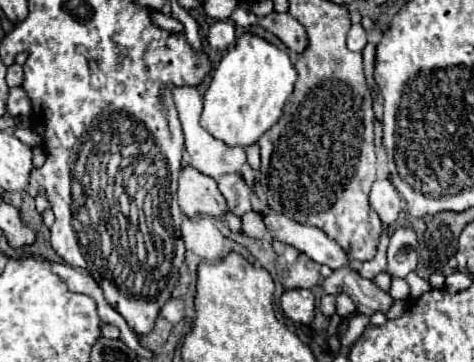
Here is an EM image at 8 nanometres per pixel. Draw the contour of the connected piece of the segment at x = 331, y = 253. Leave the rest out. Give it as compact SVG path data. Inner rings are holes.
M272 209L264 217L264 221L268 225L268 235L272 239L296 247L316 263L328 265L330 269L352 265L352 259L348 257L346 249L342 249L334 239L330 239L322 229L294 223L292 219L286 219L284 215L278 215Z

